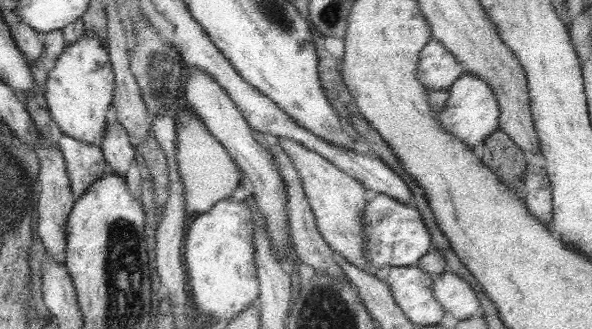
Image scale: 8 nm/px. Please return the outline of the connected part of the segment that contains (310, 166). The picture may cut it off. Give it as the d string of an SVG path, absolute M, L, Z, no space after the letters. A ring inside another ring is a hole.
M276 138L276 140L297 173L314 218L315 228L325 244L329 245L335 256L344 258L350 265L374 275L374 268L368 266L368 262L364 259L364 238L362 224L360 224L360 214L366 203L363 198L364 186L361 186L357 179L341 172L321 155L297 145L297 142L283 140L283 138Z

